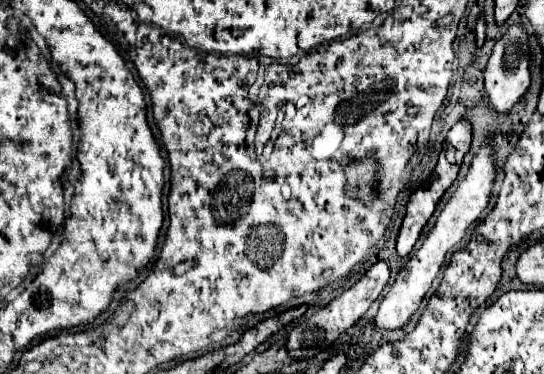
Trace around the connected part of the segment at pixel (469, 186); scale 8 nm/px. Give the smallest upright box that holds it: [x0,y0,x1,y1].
[375,144,495,330]

